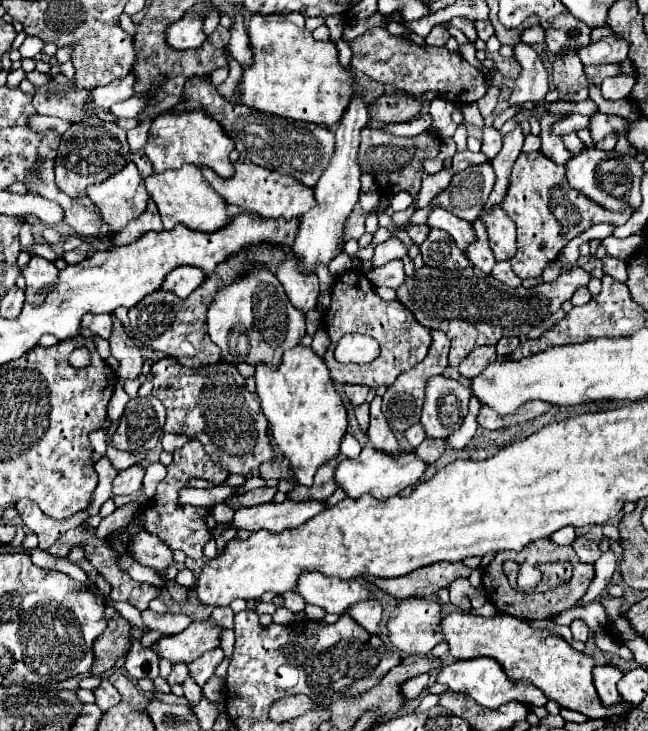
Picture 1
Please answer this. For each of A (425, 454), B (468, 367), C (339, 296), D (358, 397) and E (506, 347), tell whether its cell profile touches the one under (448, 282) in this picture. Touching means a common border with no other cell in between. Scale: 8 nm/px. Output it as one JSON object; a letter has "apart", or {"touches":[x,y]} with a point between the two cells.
{"A":"apart","B":{"touches":[473,349]},"C":{"touches":[413,315]},"D":"apart","E":{"touches":[506,336]}}

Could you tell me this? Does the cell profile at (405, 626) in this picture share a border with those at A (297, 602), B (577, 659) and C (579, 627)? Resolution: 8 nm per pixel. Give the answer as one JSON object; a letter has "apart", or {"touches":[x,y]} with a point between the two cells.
{"A":"apart","B":{"touches":[441,629]},"C":"apart"}

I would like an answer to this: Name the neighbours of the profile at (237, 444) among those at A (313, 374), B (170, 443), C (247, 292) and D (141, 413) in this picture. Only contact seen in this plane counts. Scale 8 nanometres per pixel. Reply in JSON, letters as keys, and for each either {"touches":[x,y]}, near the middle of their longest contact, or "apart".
{"A":{"touches":[262,411]},"B":{"touches":[179,433]},"C":{"touches":[228,361]},"D":{"touches":[165,410]}}

